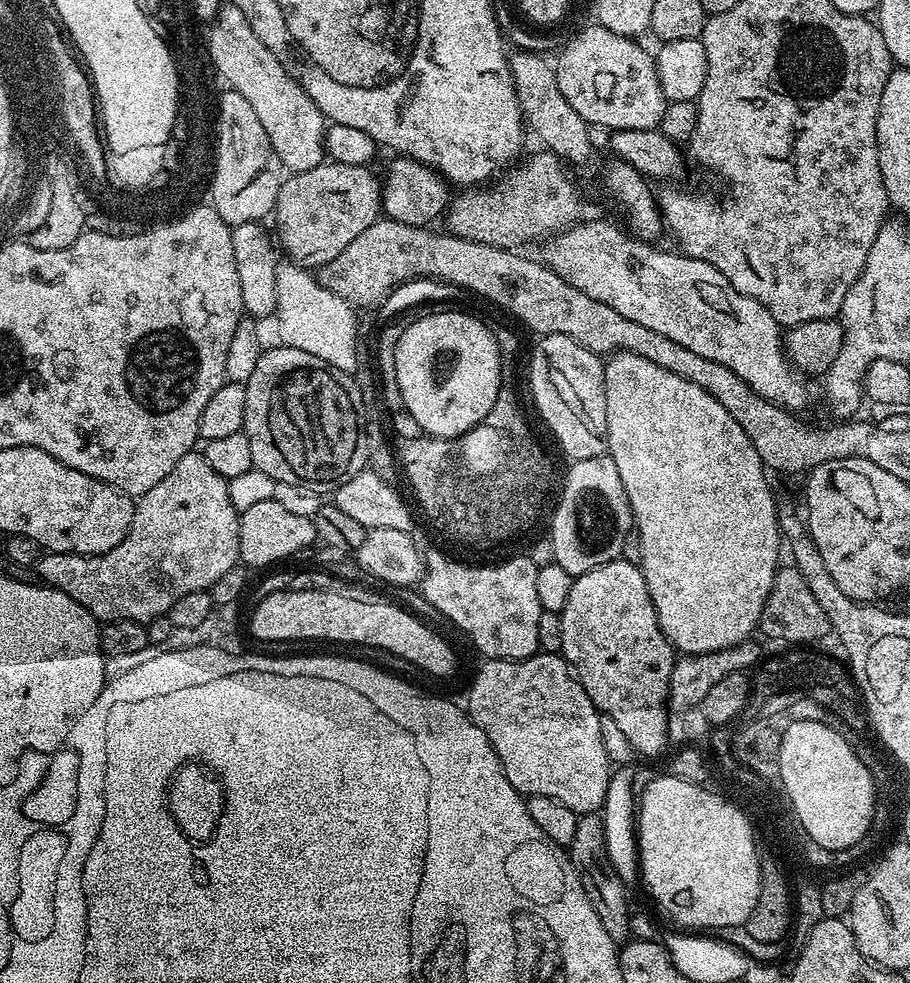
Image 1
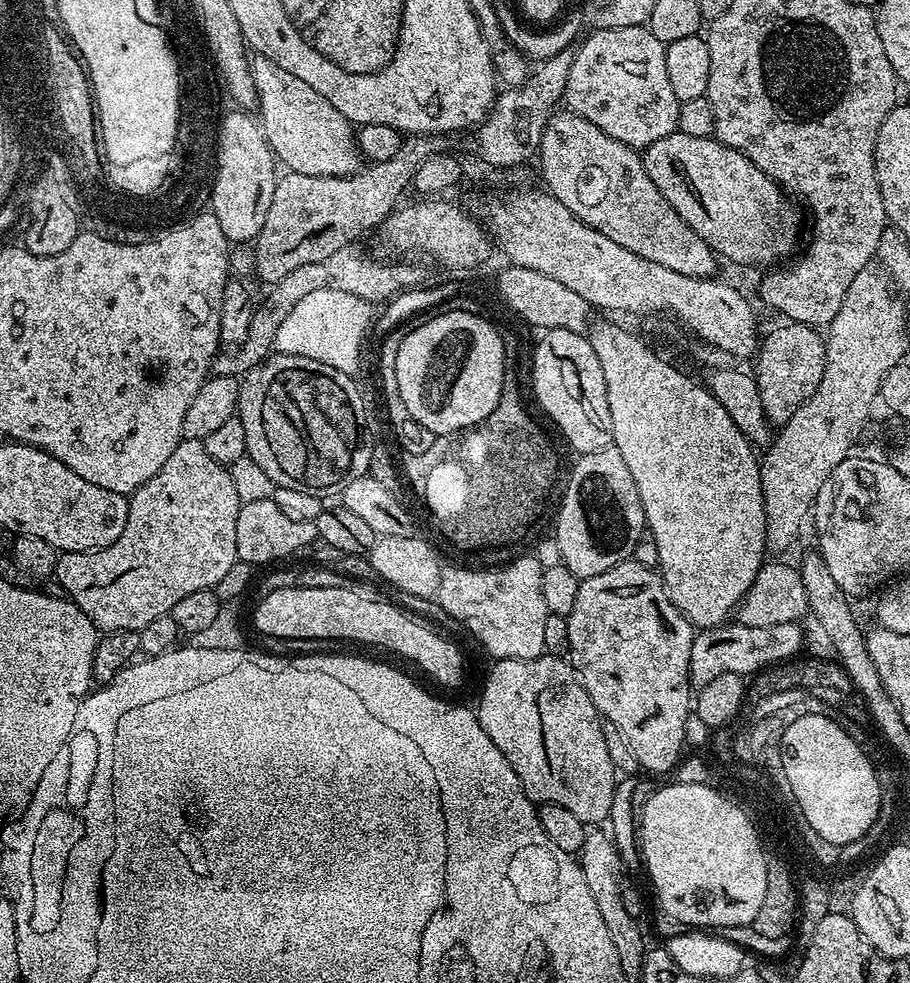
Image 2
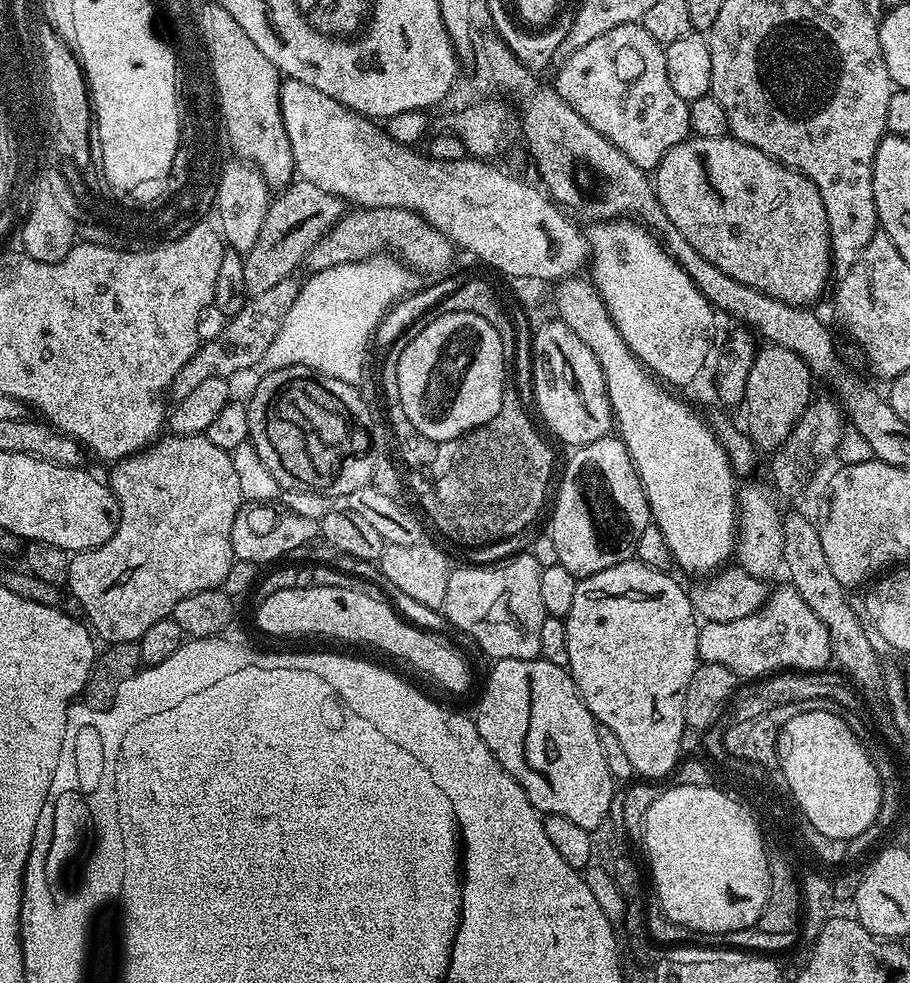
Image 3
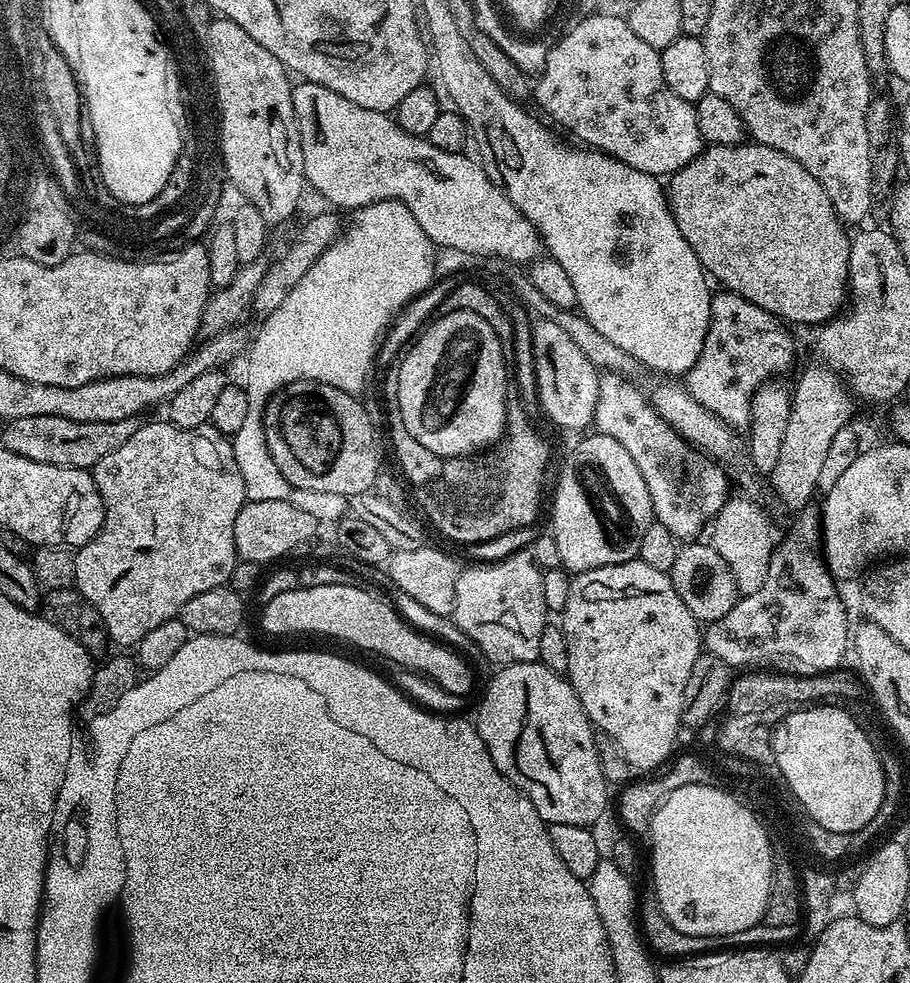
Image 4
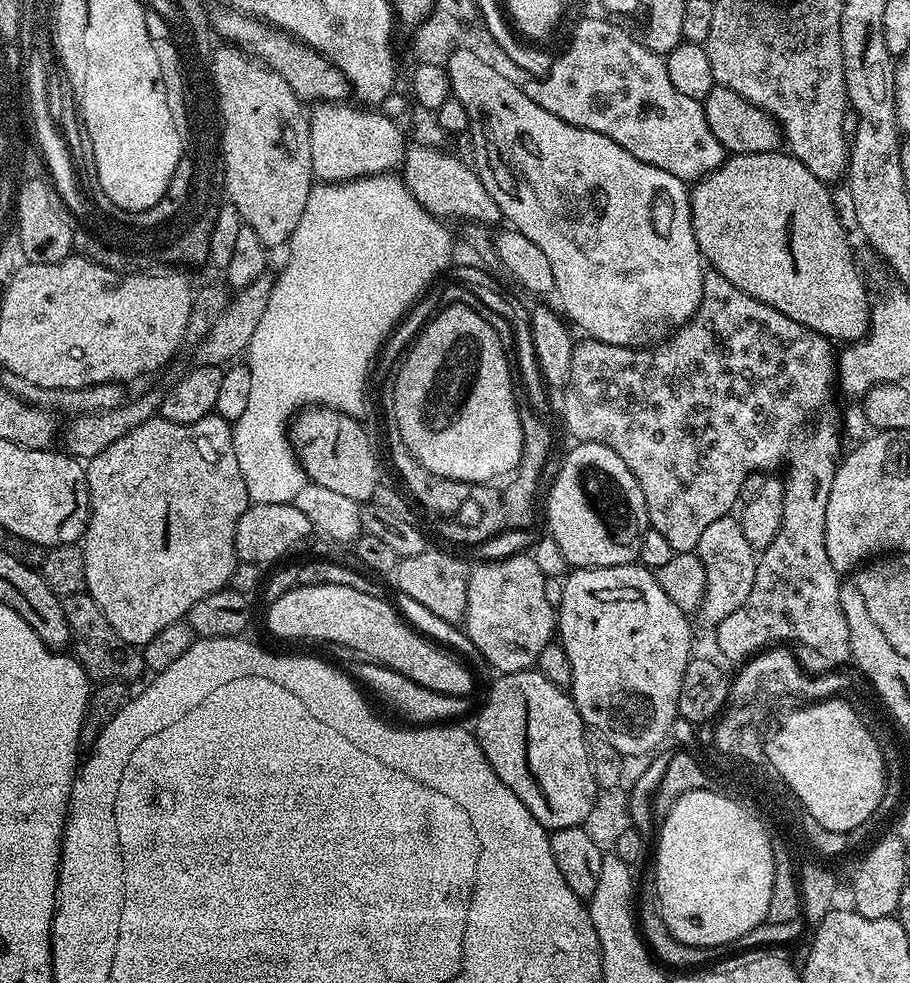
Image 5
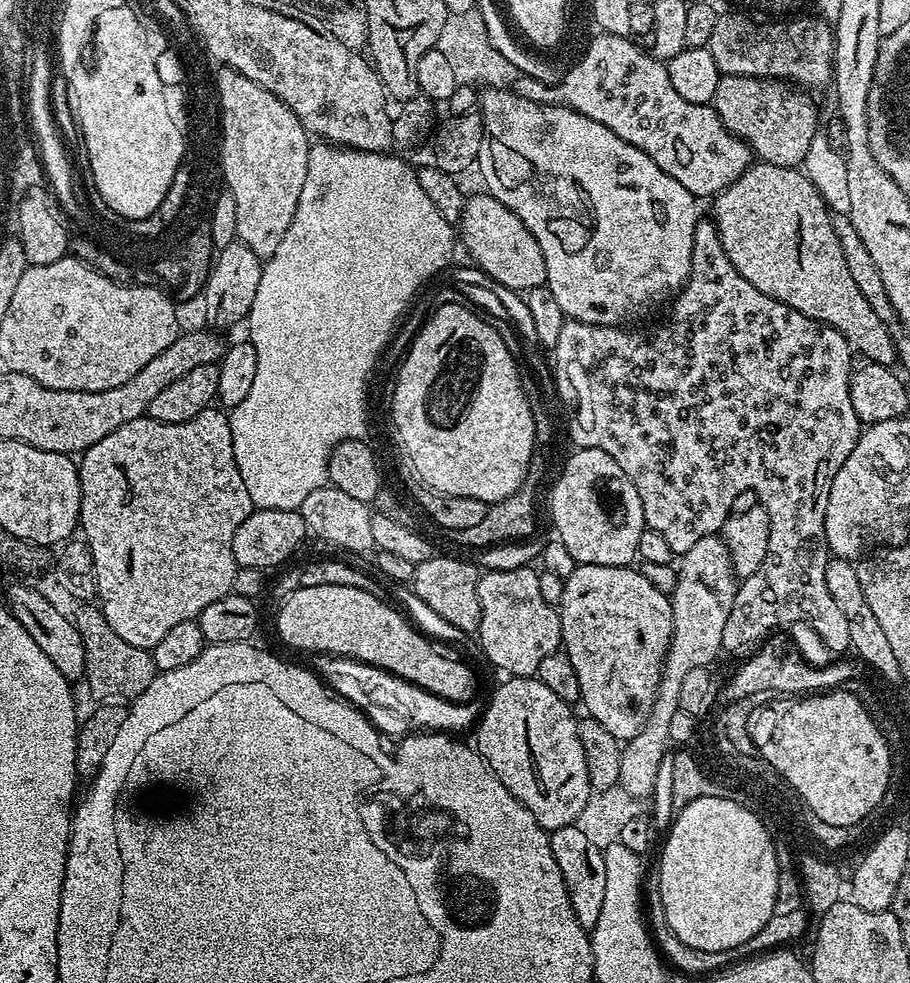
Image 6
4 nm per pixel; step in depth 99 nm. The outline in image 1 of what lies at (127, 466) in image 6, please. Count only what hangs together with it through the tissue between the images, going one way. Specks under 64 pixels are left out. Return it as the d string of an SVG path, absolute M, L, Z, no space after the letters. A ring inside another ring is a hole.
M193 450L186 453L182 458L182 462L178 462L178 466L174 466L174 470L170 470L170 474L166 474L166 478L162 478L162 482L158 482L158 486L146 490L146 494L139 496L135 501L135 506L134 518L130 522L130 530L126 534L126 538L122 542L118 542L118 546L114 546L114 550L110 550L101 556L73 556L59 552L48 552L41 555L34 565L34 572L41 576L39 579L47 587L56 588L60 592L66 593L70 598L74 598L74 602L78 602L85 613L94 617L98 622L133 620L139 624L147 624L149 620L159 616L167 616L174 606L174 602L178 602L178 598L183 598L186 594L194 594L195 592L211 589L212 584L216 583L218 578L222 577L222 574L226 574L228 570L235 567L240 558L240 551L238 550L240 513L237 512L234 502L230 502L228 481L225 480L222 474L218 474L214 470L214 466L210 466L210 462L206 462L206 458L199 451Z

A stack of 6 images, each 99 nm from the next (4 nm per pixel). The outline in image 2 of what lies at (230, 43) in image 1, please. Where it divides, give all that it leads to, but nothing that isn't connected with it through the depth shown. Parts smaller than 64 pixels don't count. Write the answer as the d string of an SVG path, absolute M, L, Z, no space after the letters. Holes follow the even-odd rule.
M253 55L250 63L260 108L258 123L264 129L273 156L287 171L315 176L350 176L361 167L354 125L338 114L318 90L265 56Z

